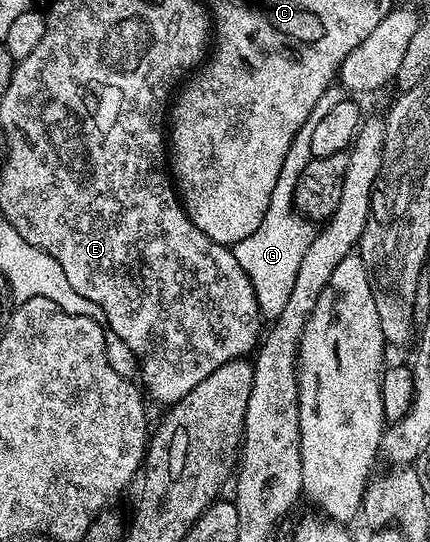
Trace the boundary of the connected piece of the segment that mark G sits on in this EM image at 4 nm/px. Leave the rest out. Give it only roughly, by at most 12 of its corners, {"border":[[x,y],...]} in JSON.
{"border":[[289,172],[251,238],[232,245],[261,315],[283,314],[315,235]]}

